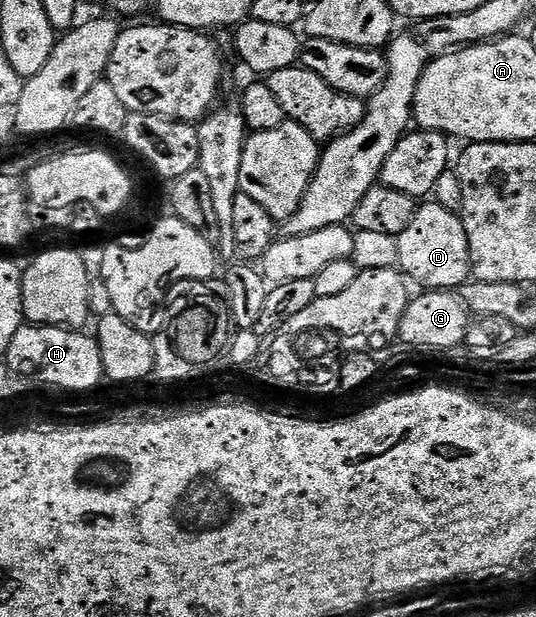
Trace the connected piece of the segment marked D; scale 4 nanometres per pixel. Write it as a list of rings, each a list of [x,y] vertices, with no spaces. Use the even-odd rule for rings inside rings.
[[[435,200],[419,205],[412,224],[397,235],[399,260],[397,265],[411,283],[419,282],[426,290],[454,290],[471,281],[470,241],[461,217],[453,209]]]

